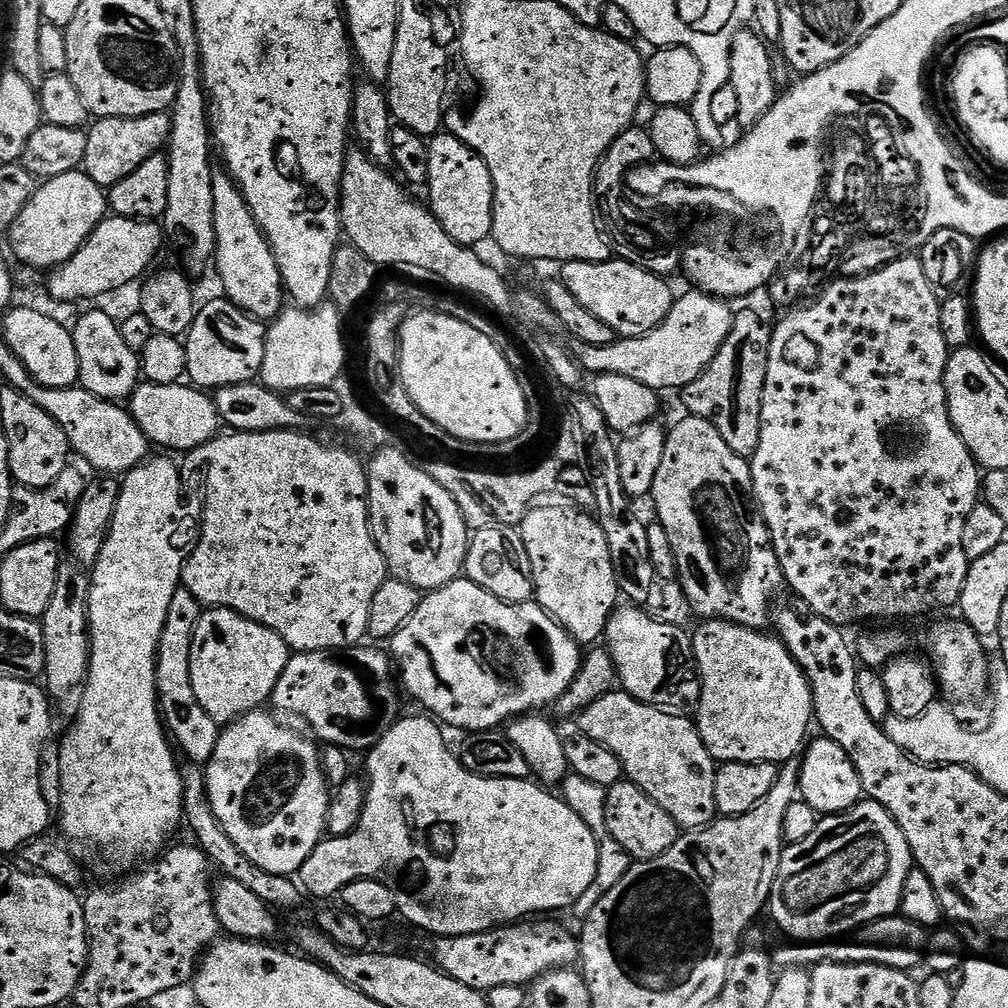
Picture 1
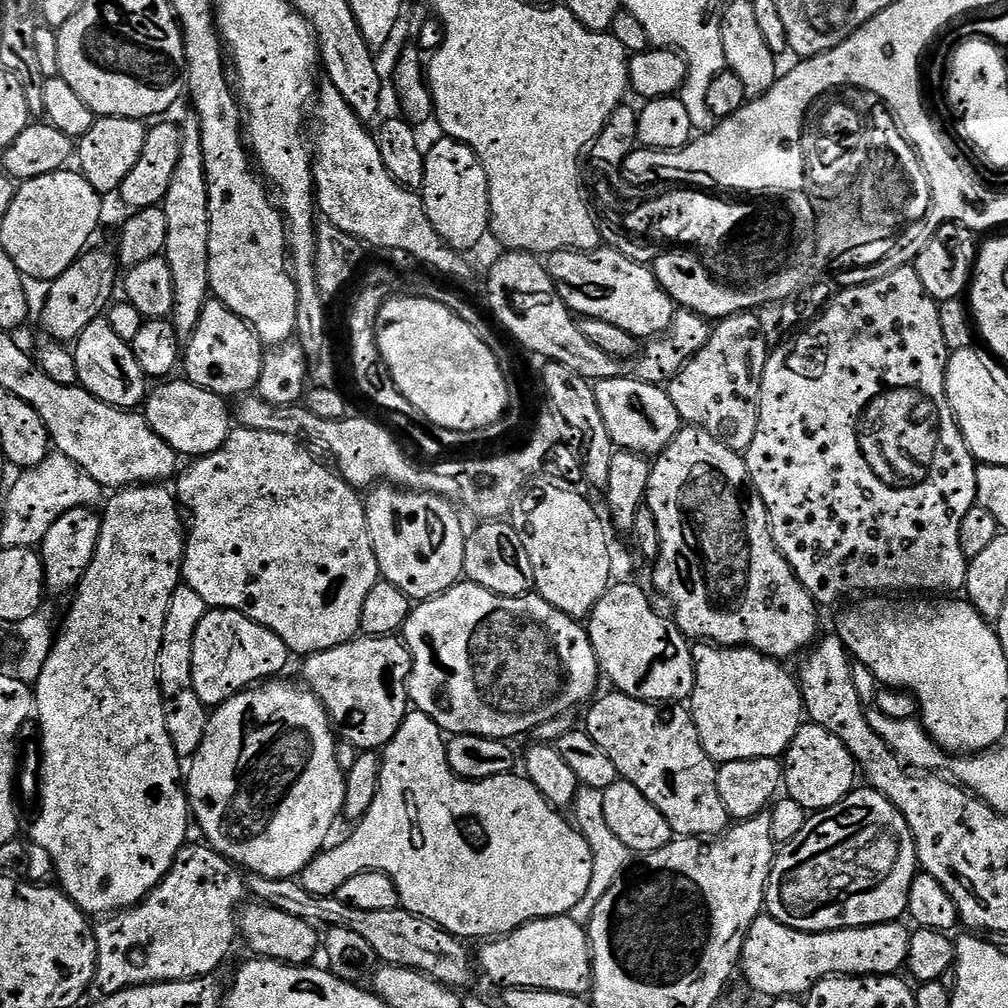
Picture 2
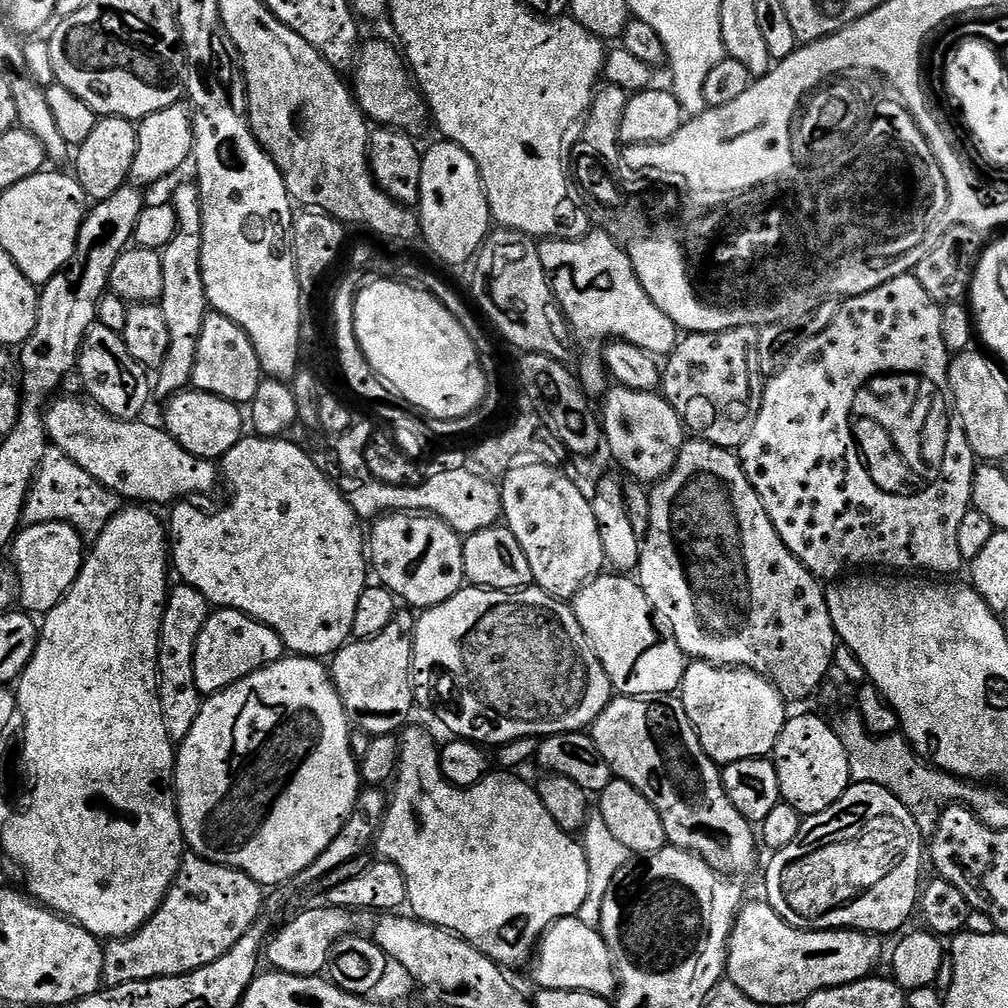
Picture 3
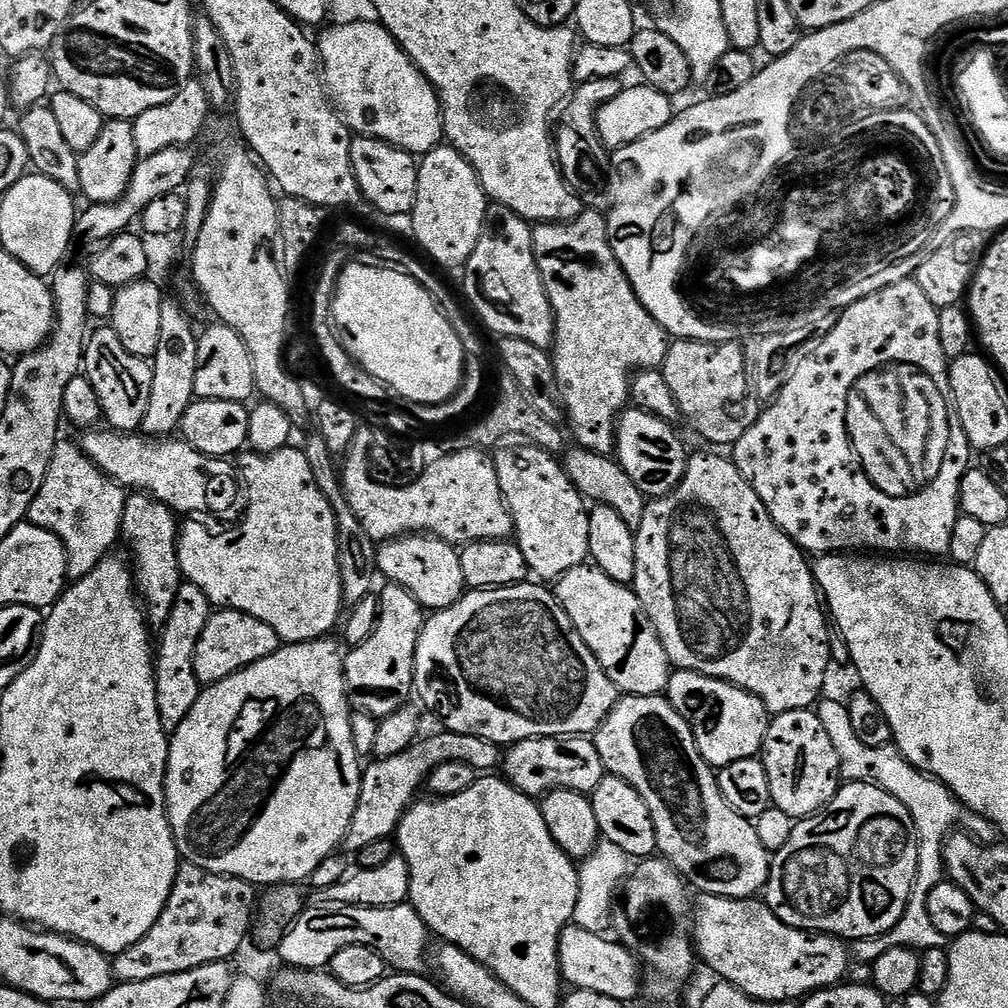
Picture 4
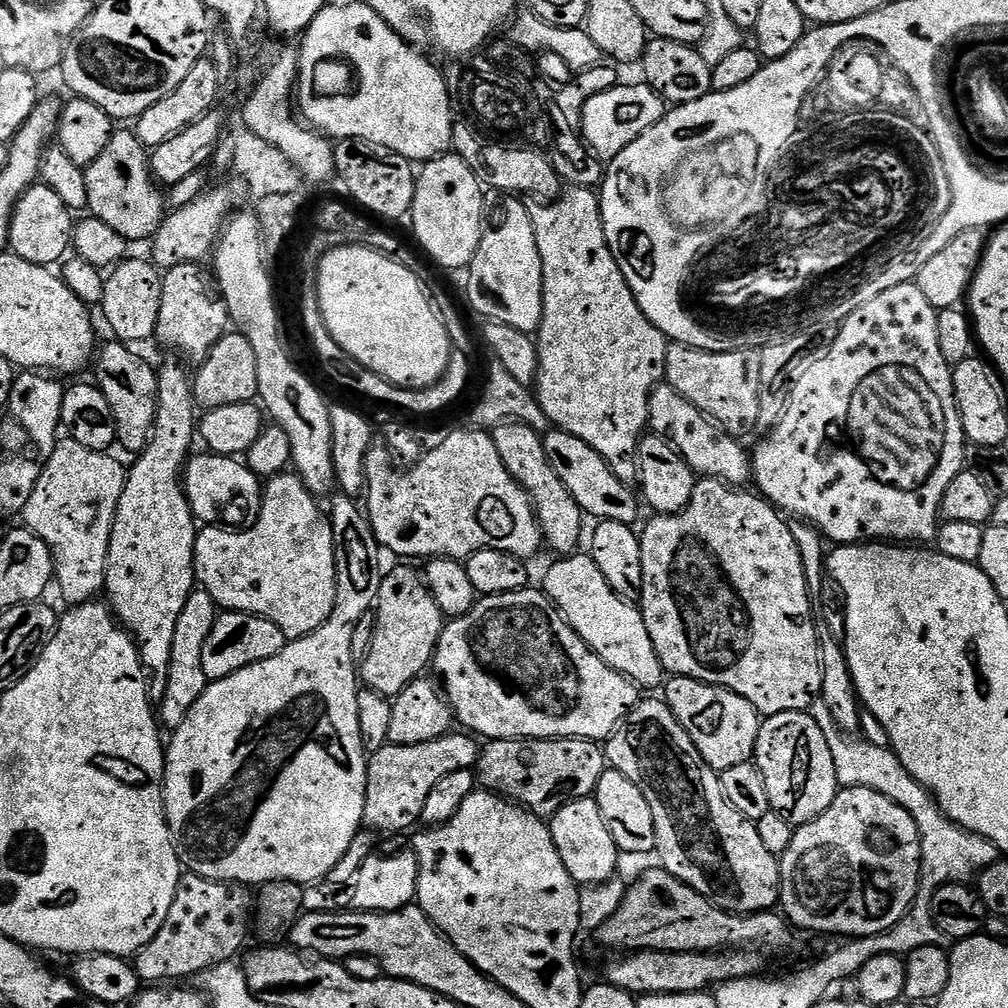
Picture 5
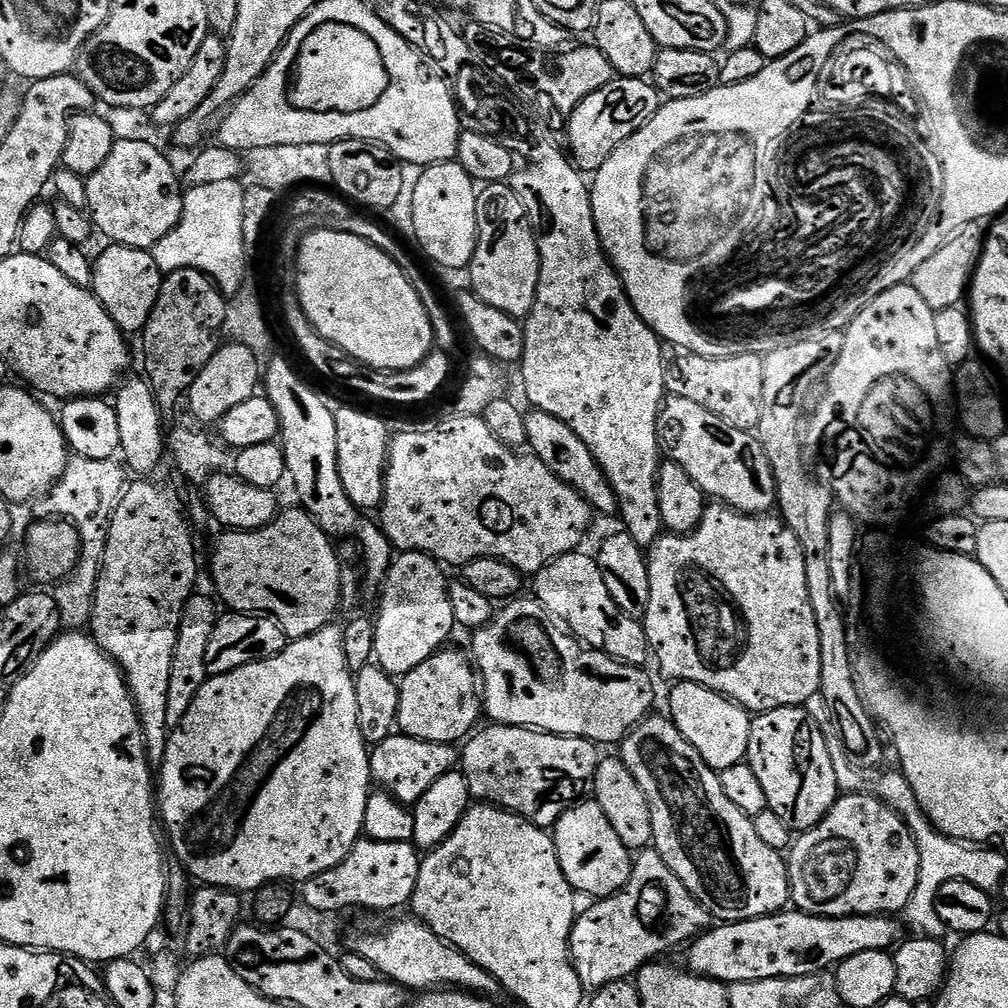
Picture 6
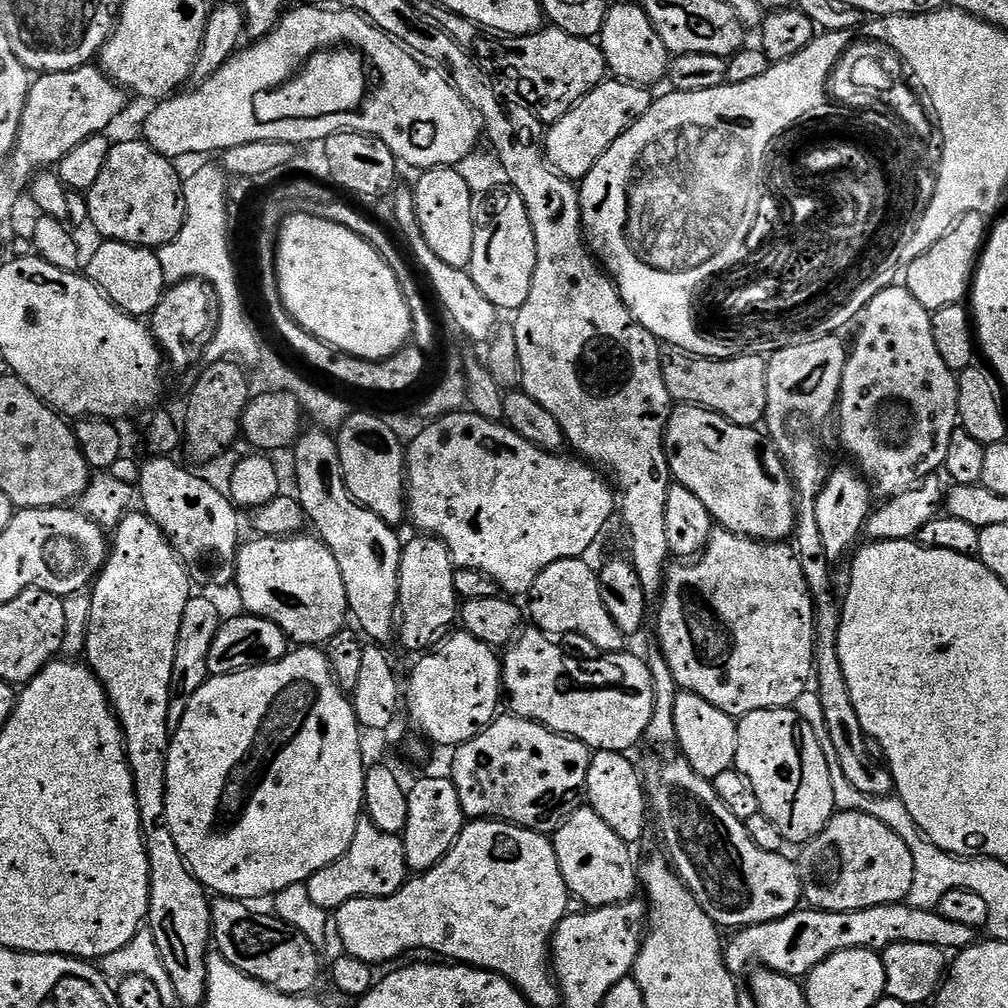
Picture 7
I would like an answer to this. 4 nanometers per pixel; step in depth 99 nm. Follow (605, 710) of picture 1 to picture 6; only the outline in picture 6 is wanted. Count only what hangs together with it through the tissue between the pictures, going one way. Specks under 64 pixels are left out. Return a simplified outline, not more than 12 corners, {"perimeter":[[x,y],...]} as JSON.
{"perimeter":[[671,719],[619,759],[709,917],[789,907],[788,865]]}

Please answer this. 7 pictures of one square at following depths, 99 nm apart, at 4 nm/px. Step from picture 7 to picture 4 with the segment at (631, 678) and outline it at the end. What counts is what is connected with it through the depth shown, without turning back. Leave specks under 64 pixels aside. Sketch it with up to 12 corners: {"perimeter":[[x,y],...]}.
{"perimeter":[[539,583],[425,619],[414,692],[499,746],[588,736],[618,690]]}

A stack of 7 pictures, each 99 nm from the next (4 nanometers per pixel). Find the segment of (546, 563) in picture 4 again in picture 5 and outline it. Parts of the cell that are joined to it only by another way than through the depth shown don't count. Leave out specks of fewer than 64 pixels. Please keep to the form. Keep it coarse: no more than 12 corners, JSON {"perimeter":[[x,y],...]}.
{"perimeter":[[541,433],[490,435],[532,501],[543,543],[575,553],[586,520],[546,459]]}

